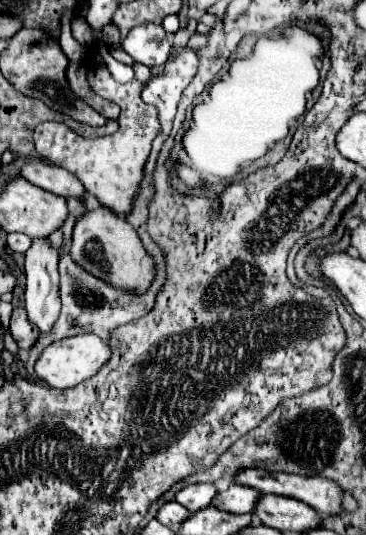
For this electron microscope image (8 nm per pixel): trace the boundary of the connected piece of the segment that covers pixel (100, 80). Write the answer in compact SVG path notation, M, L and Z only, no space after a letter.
M96 45L90 47L90 55L88 55L88 83L90 83L92 91L96 91L98 95L104 95L104 99L110 99L116 105L120 105L120 109L122 109L120 111L120 129L112 135L86 139L63 123L46 121L34 129L36 151L38 151L38 155L50 159L54 165L60 165L60 167L68 169L70 173L74 173L82 181L86 191L92 193L102 205L110 207L118 215L124 215L132 207L132 197L140 185L142 169L148 159L152 139L160 131L160 123L156 117L156 109L146 105L140 97L146 83L138 81L138 79L132 79L128 83L118 83L112 77L110 69L104 63L100 49Z

